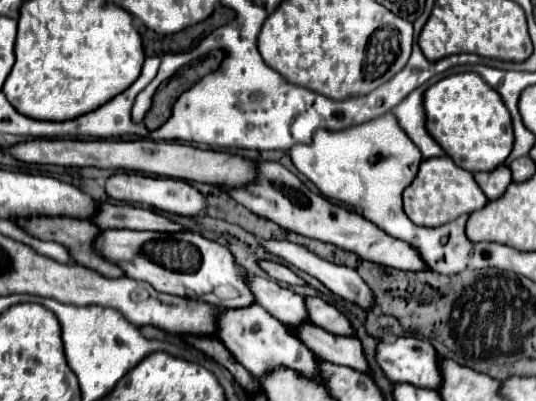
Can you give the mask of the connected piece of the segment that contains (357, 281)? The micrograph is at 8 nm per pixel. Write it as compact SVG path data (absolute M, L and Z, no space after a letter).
M260 240L260 246L262 246L268 254L274 254L274 256L282 258L286 264L292 264L292 266L296 266L298 270L304 270L306 274L318 278L318 280L320 280L328 290L332 290L334 294L338 294L338 296L342 296L342 298L346 298L346 300L350 300L350 302L362 306L362 308L372 308L372 306L374 306L372 292L370 292L370 288L364 284L364 280L358 276L356 270L350 270L350 268L346 268L346 266L336 266L336 264L332 264L332 262L328 262L328 260L316 256L314 252L306 250L306 248L300 246L300 244L294 244L294 242L290 242L290 240Z

